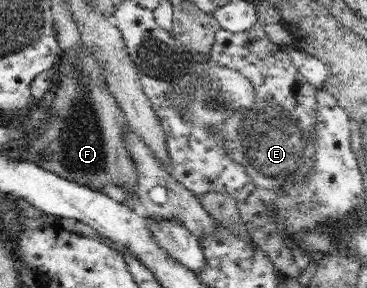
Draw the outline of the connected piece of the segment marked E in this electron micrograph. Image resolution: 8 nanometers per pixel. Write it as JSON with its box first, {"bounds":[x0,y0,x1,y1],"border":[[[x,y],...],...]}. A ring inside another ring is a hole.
{"bounds":[205,22,317,195],"border":[[[255,22],[249,29],[233,33],[219,28],[215,34],[210,52],[205,60],[215,65],[224,65],[229,69],[236,69],[254,89],[254,102],[249,110],[241,108],[231,117],[223,120],[212,131],[218,143],[222,143],[226,154],[245,166],[245,173],[256,189],[267,189],[273,195],[282,195],[281,189],[287,185],[297,185],[307,179],[309,171],[313,169],[315,157],[315,123],[317,123],[317,90],[299,73],[297,67],[287,52],[287,44],[279,45],[269,39],[264,30],[264,23]]]}

